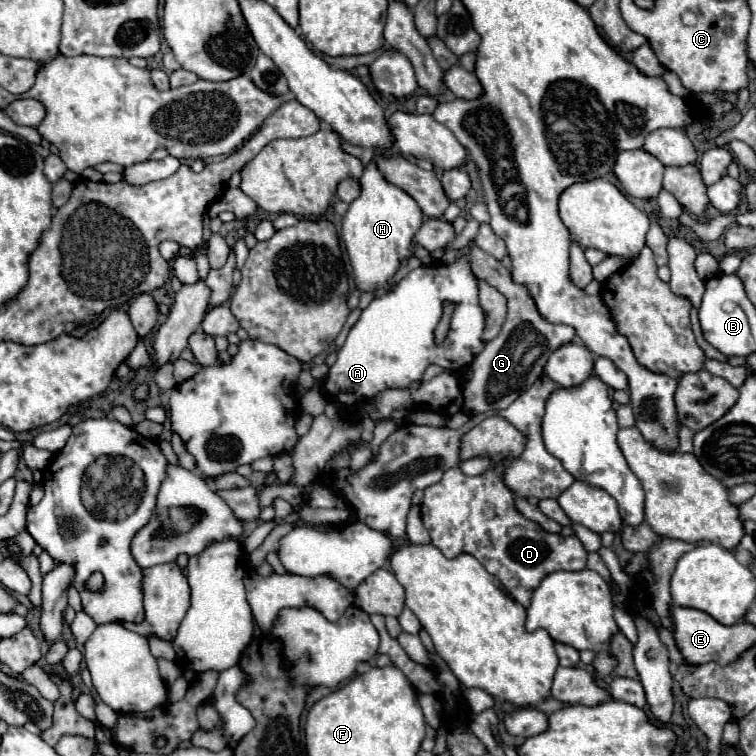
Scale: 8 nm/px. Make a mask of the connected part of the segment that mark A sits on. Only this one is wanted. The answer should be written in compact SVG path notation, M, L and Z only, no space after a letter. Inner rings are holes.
M465 257L453 265L421 265L403 277L391 293L373 299L369 307L363 309L323 381L323 395L343 405L355 405L363 399L373 399L385 389L409 387L421 379L431 363L449 371L463 371L483 349L483 327L485 313L481 313L477 301L477 279L469 277ZM445 303L453 303L455 307L449 333L445 341L437 345L433 331L443 315Z

